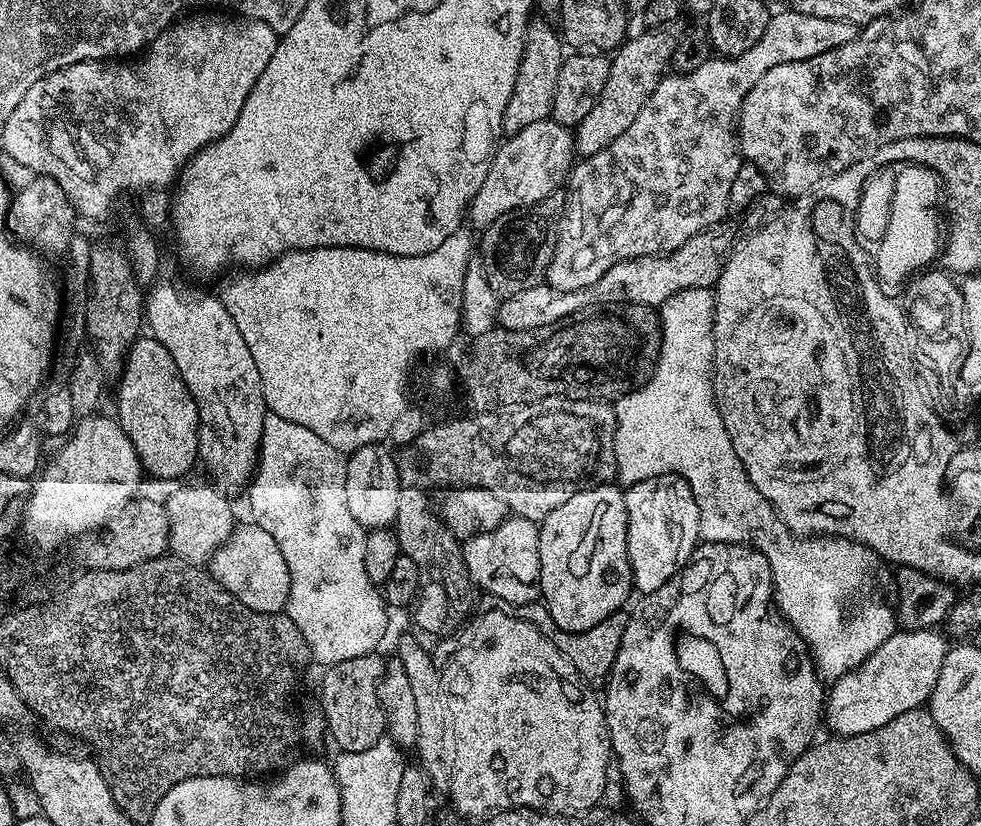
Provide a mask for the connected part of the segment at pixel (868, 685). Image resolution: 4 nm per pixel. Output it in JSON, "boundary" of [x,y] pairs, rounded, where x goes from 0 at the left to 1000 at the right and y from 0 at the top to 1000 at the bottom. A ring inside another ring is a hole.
{"boundary":[[[954,760],[914,763],[873,809],[847,824],[842,838],[842,877],[844,872],[853,891],[883,889],[924,860],[945,854],[967,783],[963,766]]]}

